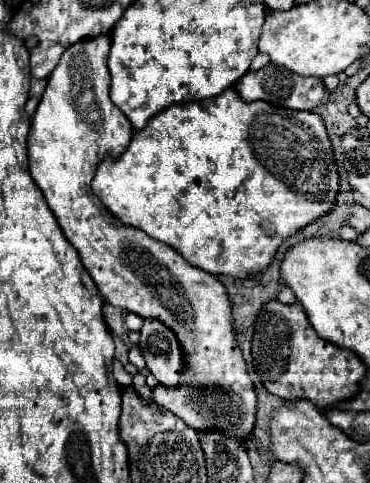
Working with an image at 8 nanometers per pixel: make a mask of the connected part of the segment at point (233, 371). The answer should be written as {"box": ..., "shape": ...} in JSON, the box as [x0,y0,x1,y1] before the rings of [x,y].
{"box":[27,35,257,445],"shape":[[[105,35],[89,41],[79,41],[63,53],[59,65],[49,75],[47,89],[39,101],[39,107],[33,115],[31,129],[27,135],[31,177],[43,191],[49,209],[53,211],[67,241],[77,249],[81,263],[97,283],[103,299],[143,319],[159,319],[179,339],[179,345],[185,353],[183,379],[179,387],[158,385],[153,389],[155,402],[167,411],[177,413],[179,419],[183,419],[195,431],[203,431],[203,427],[211,427],[211,431],[227,431],[233,439],[239,439],[239,443],[245,445],[255,425],[257,393],[253,381],[247,375],[247,365],[243,361],[243,353],[235,339],[231,301],[225,285],[211,273],[205,273],[189,265],[173,247],[151,239],[145,231],[113,223],[109,219],[109,211],[105,211],[105,207],[101,207],[97,197],[91,193],[91,181],[95,177],[97,165],[107,155],[119,157],[129,147],[133,137],[131,123],[109,99],[109,69],[107,69],[109,47],[111,41]]]}

